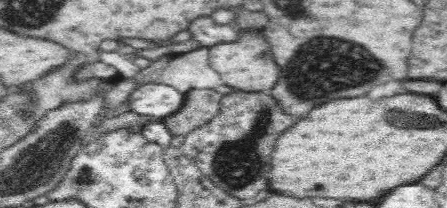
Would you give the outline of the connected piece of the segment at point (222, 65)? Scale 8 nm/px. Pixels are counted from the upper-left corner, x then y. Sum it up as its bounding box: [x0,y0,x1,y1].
[208,31,281,92]

